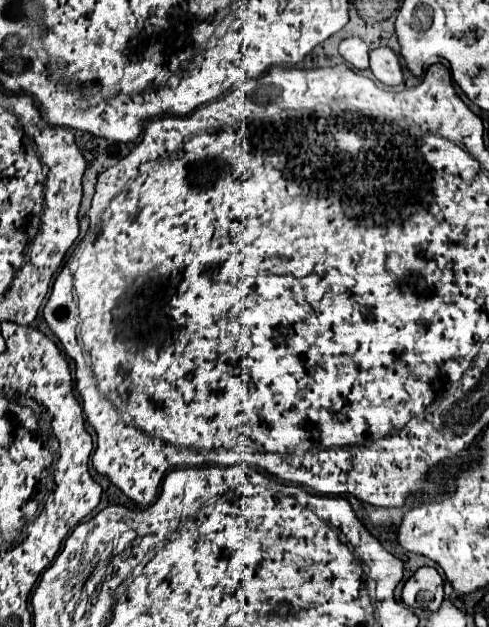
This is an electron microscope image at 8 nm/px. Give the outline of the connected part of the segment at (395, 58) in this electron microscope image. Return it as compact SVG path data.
M378 47L370 53L370 71L378 81L382 81L388 87L402 83L400 55L390 47Z

